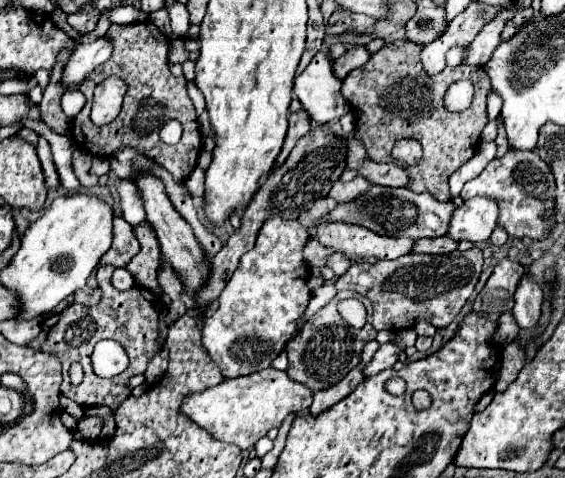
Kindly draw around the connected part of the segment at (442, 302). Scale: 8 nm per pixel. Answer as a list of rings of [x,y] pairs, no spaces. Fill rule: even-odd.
[[[478,246],[466,250],[466,252],[452,252],[444,256],[428,256],[428,254],[406,254],[396,260],[378,260],[376,264],[370,262],[352,262],[352,266],[346,270],[346,274],[338,276],[334,280],[336,290],[352,290],[362,296],[366,296],[372,302],[374,314],[372,314],[372,326],[376,330],[404,330],[412,328],[420,320],[426,320],[428,324],[436,328],[446,328],[462,310],[470,294],[474,292],[474,286],[482,272],[482,250]]]

